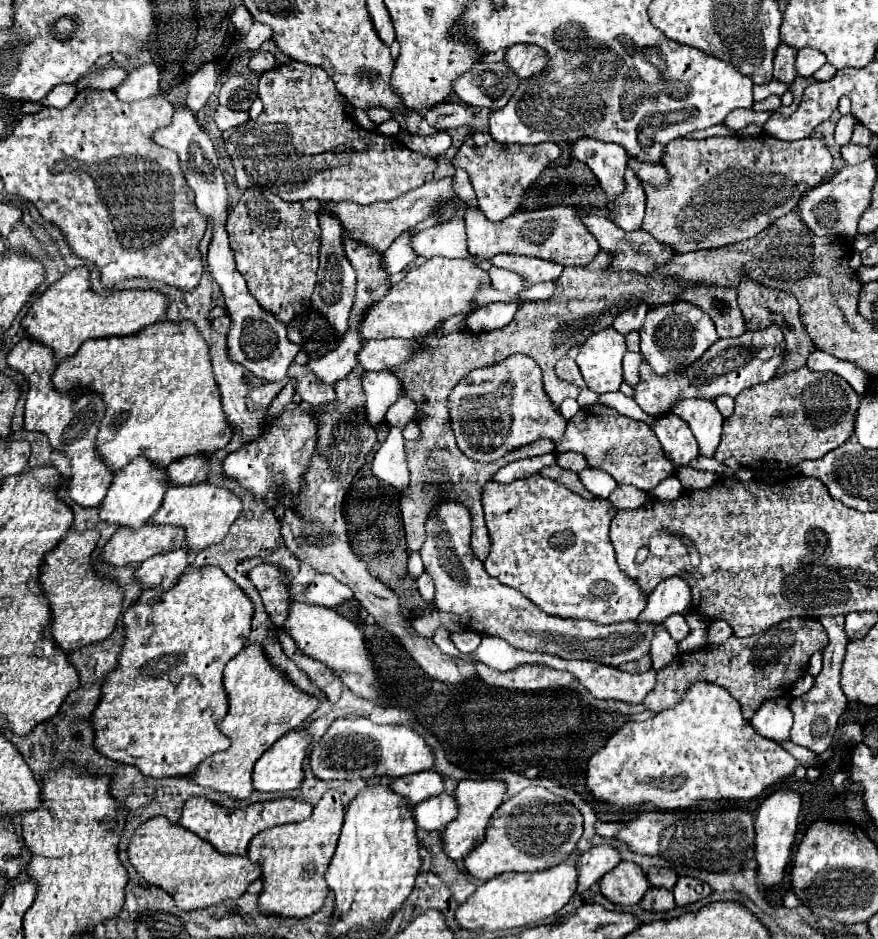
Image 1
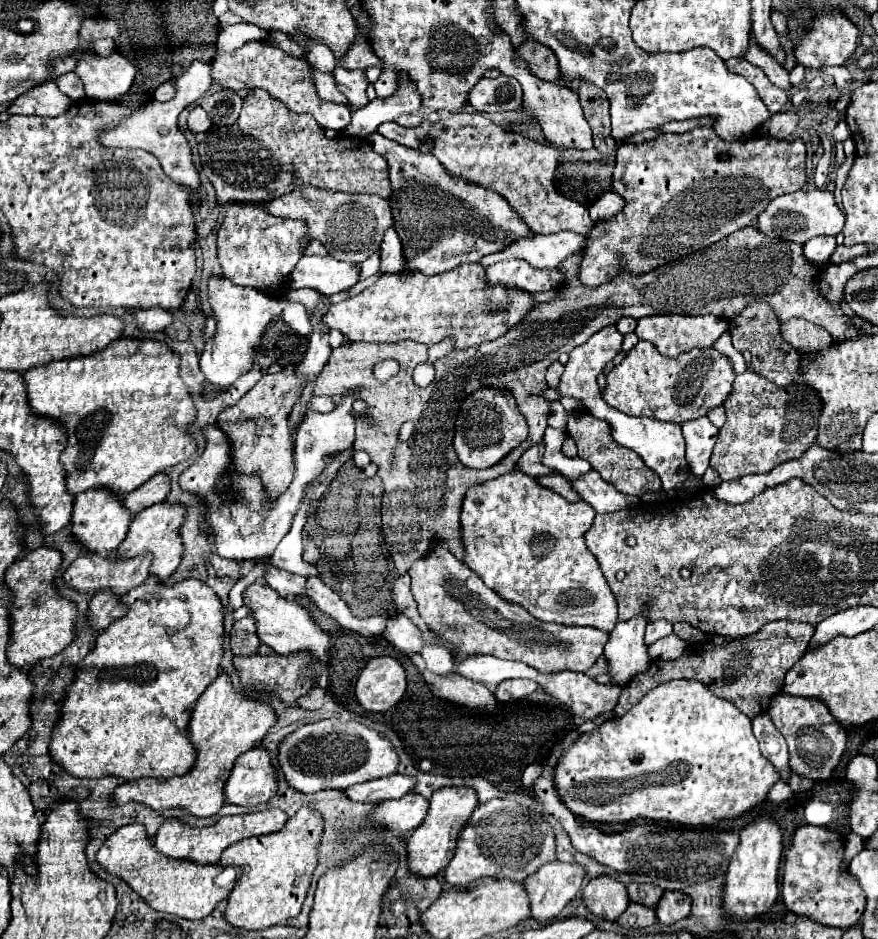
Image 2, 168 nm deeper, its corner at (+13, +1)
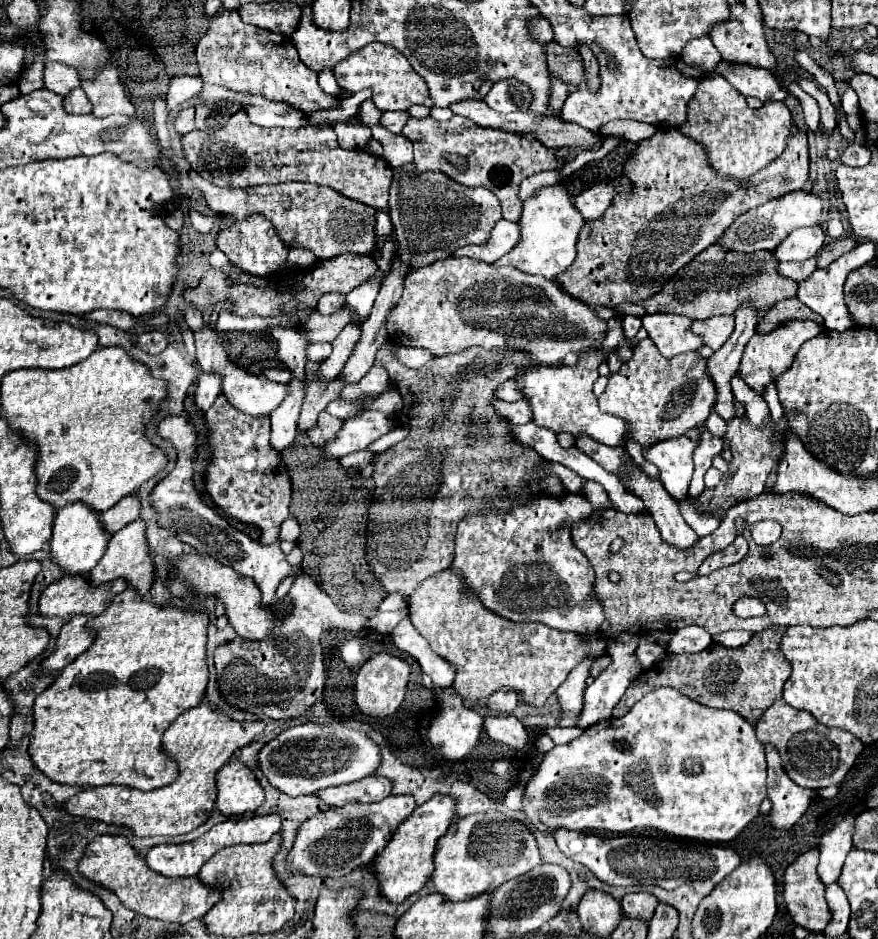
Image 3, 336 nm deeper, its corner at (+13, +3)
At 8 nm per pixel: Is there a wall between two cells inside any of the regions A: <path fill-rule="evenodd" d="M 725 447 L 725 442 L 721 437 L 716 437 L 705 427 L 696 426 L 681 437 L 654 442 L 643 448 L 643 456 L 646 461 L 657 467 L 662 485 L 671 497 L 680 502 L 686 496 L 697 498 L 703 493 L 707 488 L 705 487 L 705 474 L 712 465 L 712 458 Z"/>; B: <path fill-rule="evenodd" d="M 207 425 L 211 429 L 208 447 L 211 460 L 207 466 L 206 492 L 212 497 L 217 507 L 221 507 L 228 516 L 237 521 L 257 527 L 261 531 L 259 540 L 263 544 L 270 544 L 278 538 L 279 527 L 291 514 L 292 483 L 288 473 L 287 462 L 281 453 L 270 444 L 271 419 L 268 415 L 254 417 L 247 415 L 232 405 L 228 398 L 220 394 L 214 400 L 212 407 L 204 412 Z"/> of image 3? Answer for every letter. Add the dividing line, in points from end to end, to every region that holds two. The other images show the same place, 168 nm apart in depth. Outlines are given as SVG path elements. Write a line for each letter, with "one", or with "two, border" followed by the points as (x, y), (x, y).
A: two, border (685, 436), (688, 436), (694, 442), (691, 454), (693, 468), (687, 488), (688, 495)
B: one

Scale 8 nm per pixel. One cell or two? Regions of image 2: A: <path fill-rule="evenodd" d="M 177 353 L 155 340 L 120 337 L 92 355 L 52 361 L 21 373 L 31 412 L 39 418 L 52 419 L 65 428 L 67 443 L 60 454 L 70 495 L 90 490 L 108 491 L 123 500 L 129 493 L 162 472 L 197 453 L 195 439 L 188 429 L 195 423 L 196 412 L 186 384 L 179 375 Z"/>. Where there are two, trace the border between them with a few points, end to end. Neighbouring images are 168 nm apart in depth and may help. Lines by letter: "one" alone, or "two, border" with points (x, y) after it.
A: one

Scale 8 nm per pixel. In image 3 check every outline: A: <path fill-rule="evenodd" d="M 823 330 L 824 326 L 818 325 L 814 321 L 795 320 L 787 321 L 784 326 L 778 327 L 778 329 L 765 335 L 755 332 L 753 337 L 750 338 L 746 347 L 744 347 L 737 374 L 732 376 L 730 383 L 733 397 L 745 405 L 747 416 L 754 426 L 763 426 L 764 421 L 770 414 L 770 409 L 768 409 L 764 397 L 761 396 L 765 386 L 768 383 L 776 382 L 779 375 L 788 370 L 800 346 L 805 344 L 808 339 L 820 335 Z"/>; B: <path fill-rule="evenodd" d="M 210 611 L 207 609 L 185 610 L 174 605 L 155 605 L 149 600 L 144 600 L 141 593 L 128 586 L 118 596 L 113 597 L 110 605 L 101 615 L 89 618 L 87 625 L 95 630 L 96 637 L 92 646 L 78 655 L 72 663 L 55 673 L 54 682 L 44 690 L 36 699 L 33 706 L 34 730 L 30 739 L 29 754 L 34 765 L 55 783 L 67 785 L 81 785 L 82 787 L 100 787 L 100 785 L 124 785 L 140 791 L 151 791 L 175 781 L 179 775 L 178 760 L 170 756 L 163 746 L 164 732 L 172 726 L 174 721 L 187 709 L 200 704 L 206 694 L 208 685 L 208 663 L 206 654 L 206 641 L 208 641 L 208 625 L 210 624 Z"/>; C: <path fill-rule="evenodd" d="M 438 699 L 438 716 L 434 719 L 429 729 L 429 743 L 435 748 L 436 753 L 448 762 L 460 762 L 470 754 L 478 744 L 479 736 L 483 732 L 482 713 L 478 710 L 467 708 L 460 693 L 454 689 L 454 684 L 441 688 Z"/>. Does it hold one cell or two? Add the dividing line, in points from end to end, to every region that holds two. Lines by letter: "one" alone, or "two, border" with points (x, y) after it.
A: two, border (737, 373), (748, 384), (760, 394)
B: one
C: one

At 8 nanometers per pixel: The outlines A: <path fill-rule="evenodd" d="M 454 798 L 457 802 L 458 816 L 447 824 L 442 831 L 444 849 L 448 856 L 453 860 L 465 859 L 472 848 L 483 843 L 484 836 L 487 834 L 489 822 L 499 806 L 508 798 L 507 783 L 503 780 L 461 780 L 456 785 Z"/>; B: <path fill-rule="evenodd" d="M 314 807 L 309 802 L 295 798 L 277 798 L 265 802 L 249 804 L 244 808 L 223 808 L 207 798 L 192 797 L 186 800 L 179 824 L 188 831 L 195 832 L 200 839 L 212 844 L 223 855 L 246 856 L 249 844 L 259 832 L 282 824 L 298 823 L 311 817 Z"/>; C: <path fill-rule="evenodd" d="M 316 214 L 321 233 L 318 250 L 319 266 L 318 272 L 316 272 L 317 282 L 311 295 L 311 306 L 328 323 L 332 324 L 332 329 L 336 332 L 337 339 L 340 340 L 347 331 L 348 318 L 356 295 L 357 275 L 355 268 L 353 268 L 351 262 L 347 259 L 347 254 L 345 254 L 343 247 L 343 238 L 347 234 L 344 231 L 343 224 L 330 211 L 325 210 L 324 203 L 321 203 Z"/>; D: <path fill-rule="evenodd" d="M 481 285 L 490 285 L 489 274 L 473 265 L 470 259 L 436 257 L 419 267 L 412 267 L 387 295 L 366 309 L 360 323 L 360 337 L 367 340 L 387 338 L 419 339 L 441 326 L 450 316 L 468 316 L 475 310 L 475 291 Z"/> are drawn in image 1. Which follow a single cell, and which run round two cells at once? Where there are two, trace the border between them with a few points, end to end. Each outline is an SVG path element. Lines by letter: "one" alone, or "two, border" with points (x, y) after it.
A: one
B: one
C: one
D: one

